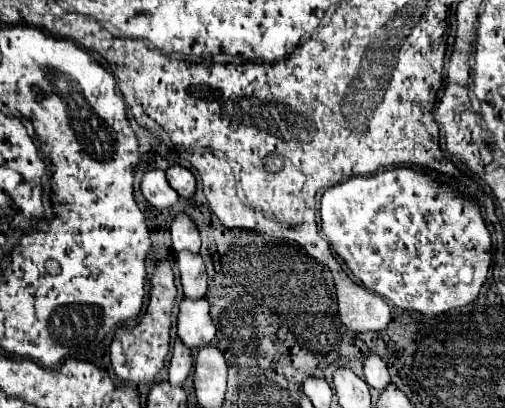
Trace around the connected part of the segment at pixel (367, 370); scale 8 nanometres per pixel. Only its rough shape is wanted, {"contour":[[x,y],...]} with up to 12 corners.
{"contour":[[376,353],[364,359],[364,379],[376,391],[388,385],[388,365]]}

